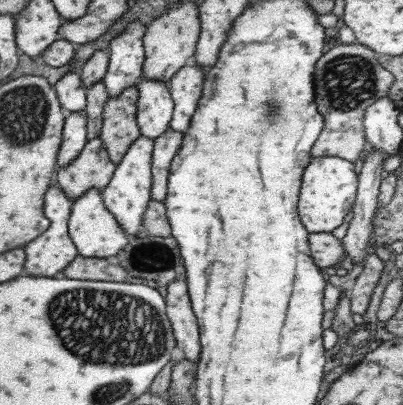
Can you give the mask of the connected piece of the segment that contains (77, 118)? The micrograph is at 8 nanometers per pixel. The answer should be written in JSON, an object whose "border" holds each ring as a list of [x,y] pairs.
{"border":[[[85,111],[64,113],[63,127],[61,131],[61,143],[57,152],[55,168],[67,167],[83,149],[86,142]]]}

